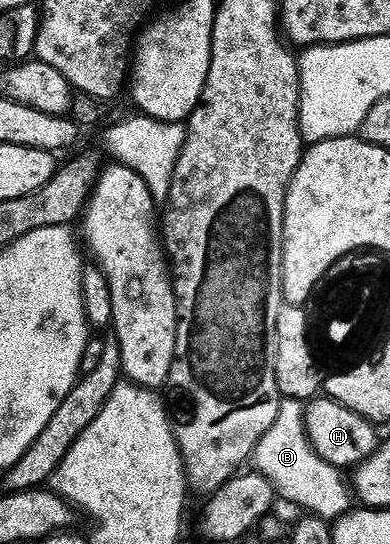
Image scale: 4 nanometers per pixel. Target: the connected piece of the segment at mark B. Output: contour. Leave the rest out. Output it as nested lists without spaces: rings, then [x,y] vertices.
[[[293,398],[282,401],[275,424],[271,424],[263,440],[259,440],[251,462],[257,465],[254,466],[256,473],[262,474],[280,497],[282,494],[287,501],[302,506],[310,515],[336,520],[350,513],[355,498],[347,478],[341,475],[344,473],[323,460],[323,456],[319,456],[313,447],[308,428],[305,427],[305,407],[306,403],[296,402]]]

